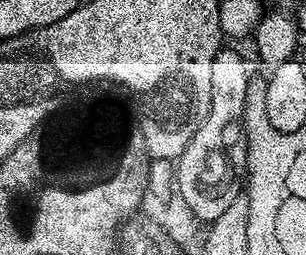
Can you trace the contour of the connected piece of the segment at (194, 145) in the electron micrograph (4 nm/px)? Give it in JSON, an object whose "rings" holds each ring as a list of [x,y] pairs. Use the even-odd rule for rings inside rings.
{"rings":[[[221,47],[212,53],[214,67],[211,68],[211,88],[213,102],[210,103],[209,114],[197,133],[190,139],[189,145],[180,153],[178,164],[175,168],[178,177],[179,194],[183,202],[191,209],[196,209],[196,221],[200,223],[214,222],[233,200],[242,193],[242,178],[248,167],[248,141],[244,137],[244,107],[246,105],[246,91],[254,79],[254,73],[248,70],[248,61],[236,49]]]}

